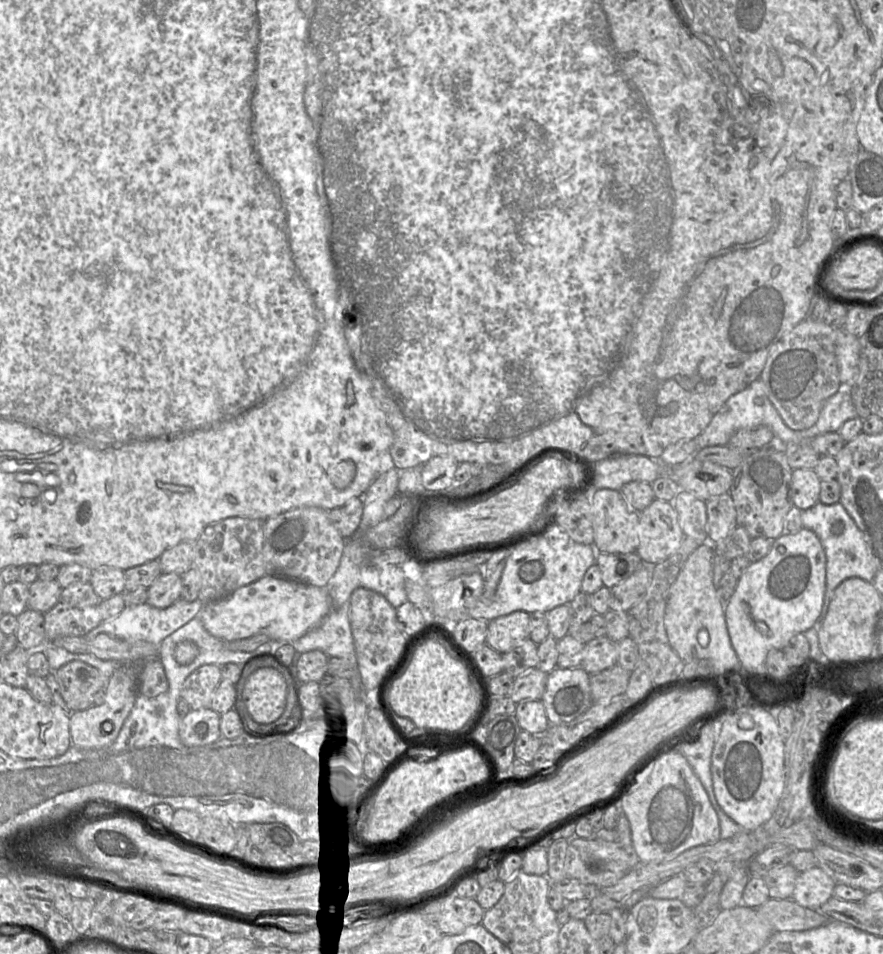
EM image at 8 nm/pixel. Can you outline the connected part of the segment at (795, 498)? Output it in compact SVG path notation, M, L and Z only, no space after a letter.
M793 469L790 482L792 505L801 511L813 507L819 501L820 484L813 469Z

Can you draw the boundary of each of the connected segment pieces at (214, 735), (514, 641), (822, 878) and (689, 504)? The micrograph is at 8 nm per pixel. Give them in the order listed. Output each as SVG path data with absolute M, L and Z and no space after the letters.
M211 708L191 709L180 719L179 738L188 747L205 746L221 738L220 715Z
M515 611L488 622L486 644L500 654L518 646L530 633L530 614Z
M820 867L799 873L792 899L799 905L819 910L821 906L833 897L835 881Z
M680 489L673 500L673 505L685 537L691 537L699 543L708 542L706 501Z

